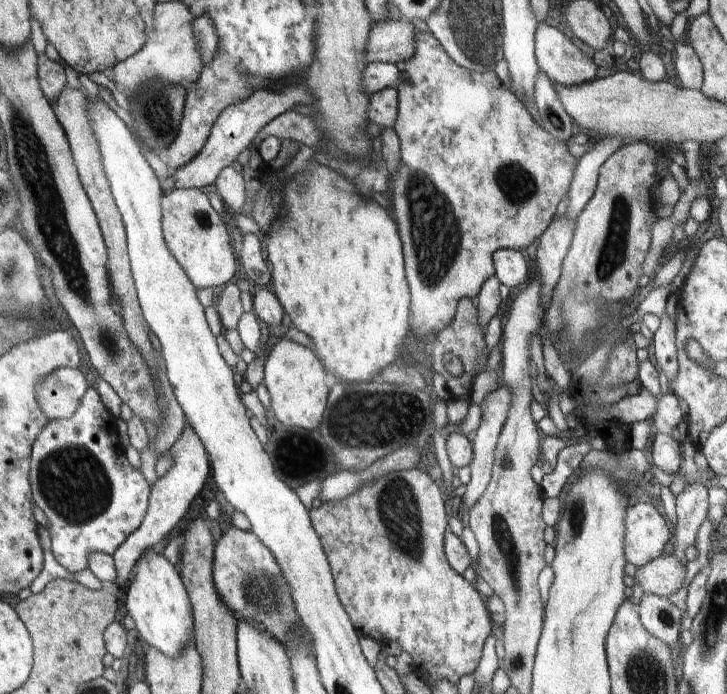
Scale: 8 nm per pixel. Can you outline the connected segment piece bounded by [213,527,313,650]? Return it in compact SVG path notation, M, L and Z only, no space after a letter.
M230 528L215 544L214 557L215 588L237 622L240 619L247 619L257 629L270 633L275 640L285 646L286 650L294 639L291 632L300 631L301 638L304 637L307 646L310 645L313 650L311 637L295 612L290 590L274 556L252 532Z

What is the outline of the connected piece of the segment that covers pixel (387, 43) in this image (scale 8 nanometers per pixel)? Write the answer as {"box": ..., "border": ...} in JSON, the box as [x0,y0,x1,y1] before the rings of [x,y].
{"box":[367,19,417,64],"border":[[[387,19],[384,23],[374,23],[369,35],[367,64],[379,62],[398,64],[415,56],[417,30],[412,22],[402,19]]]}

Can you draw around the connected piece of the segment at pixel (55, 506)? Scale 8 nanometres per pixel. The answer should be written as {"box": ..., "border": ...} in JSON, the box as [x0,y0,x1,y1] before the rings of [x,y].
{"box":[29,388,151,575],"border":[[[88,388],[80,407],[74,412],[74,415],[68,419],[59,419],[56,421],[49,421],[41,432],[37,435],[36,441],[32,444],[31,456],[29,459],[29,482],[31,485],[31,494],[33,502],[44,512],[46,520],[48,520],[47,530],[50,532],[52,538],[52,554],[58,564],[76,575],[81,571],[88,569],[89,555],[93,553],[103,553],[106,555],[114,555],[114,552],[142,525],[147,514],[147,507],[149,504],[149,495],[151,489],[146,483],[144,476],[140,471],[136,471],[127,460],[124,448],[119,442],[118,434],[116,433],[116,420],[104,406],[97,390]]]}

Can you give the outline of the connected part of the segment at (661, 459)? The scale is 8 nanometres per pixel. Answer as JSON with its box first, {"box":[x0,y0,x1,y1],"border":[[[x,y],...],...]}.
{"box":[649,434,681,474],"border":[[[656,434],[652,454],[649,454],[650,461],[666,474],[674,474],[681,468],[681,445],[677,435]]]}

